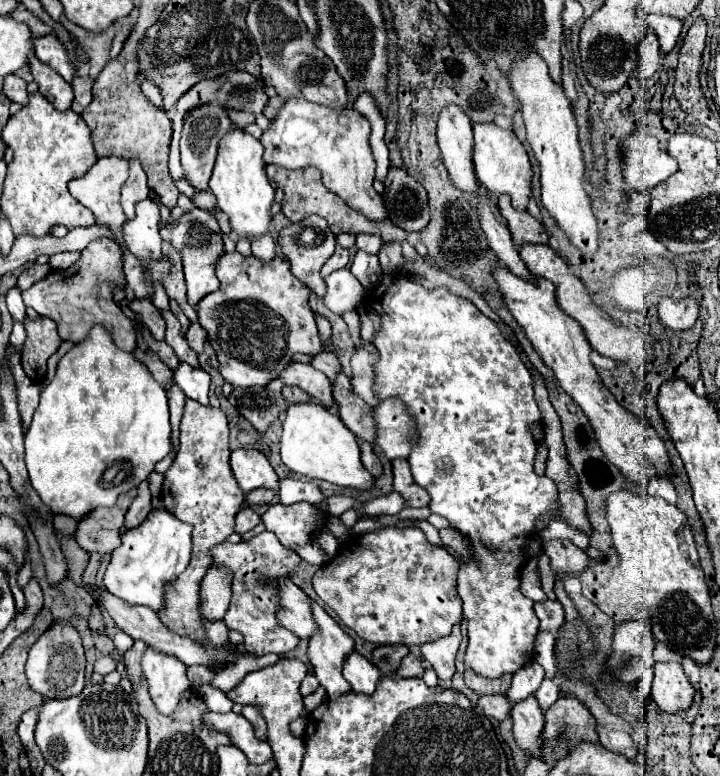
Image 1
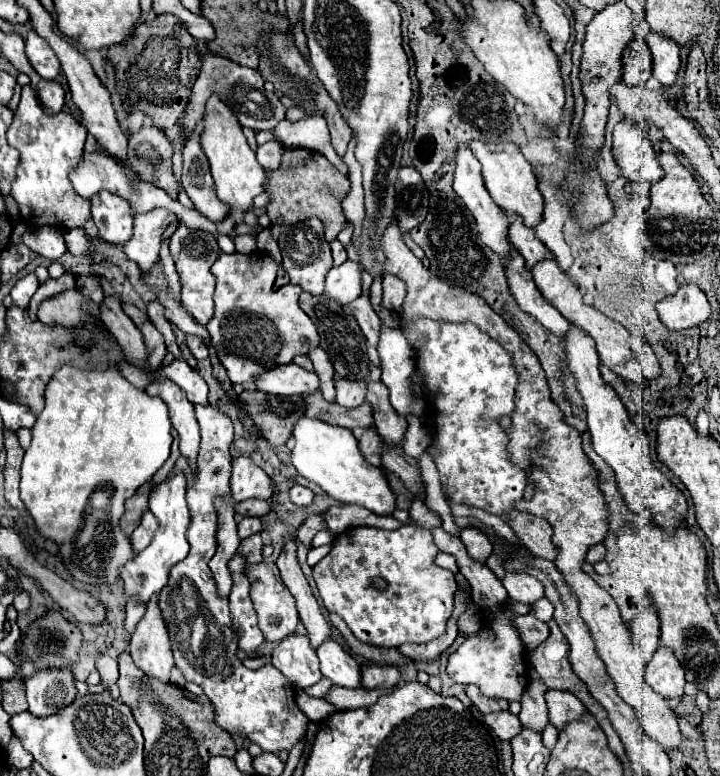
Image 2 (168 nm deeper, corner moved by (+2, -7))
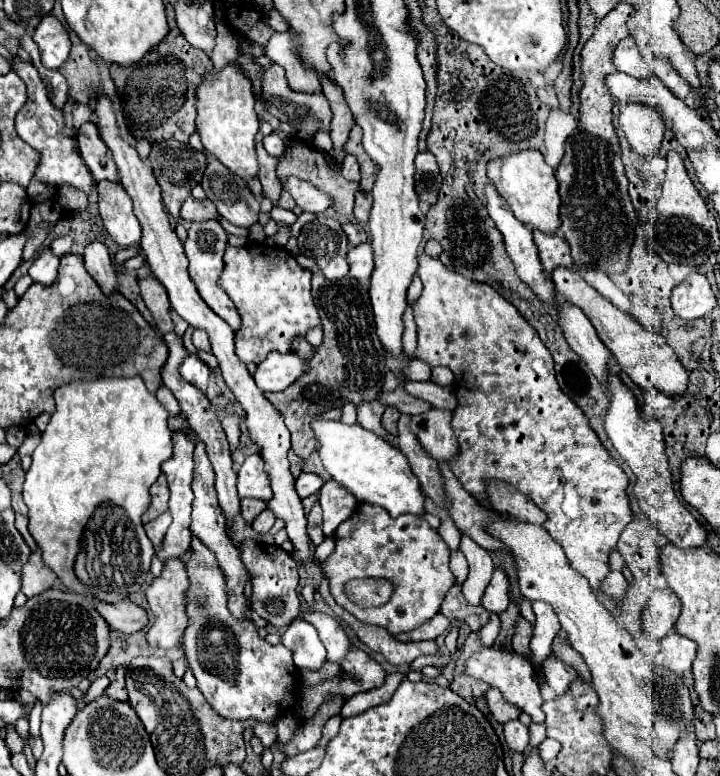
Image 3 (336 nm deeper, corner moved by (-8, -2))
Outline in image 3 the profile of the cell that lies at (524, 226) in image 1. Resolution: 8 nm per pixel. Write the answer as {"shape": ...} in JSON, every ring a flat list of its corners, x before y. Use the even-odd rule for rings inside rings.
{"shape":[[534,230,534,242,538,246,538,256,544,266,544,270,550,274,556,266,572,266,572,256,570,256,570,246,564,238,560,236,550,236,540,230]]}

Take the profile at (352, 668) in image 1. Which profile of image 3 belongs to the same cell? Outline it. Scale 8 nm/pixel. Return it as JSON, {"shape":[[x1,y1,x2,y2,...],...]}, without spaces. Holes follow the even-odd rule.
{"shape":[[304,612,304,618,316,626,318,636,328,650,328,662,342,664,342,660,350,652,350,640,342,626,332,616,320,612]]}

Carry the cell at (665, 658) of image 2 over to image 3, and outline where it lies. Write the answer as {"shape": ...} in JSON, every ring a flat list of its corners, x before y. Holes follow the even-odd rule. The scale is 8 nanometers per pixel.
{"shape":[[672,632,660,642,660,652,654,658,654,664,662,666,678,676,684,676,686,672,692,670,694,656,696,656,696,642,680,636,680,634,676,636]]}

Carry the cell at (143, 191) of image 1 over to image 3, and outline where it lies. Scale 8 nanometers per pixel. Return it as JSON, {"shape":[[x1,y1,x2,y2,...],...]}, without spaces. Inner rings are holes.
{"shape":[[102,180,96,184,100,216,104,220,106,232,122,248,138,244,142,238,142,228,132,212,132,198,126,194,122,184]]}

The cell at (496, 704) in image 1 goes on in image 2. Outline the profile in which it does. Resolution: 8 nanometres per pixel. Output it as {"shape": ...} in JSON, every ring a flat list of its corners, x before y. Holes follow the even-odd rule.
{"shape":[[500,711,500,713,490,713,484,717,484,723,488,727,494,729,494,733,502,739,502,741,510,741,514,735,518,735,518,731,522,731,522,725,518,721,518,717,514,717,510,711]]}

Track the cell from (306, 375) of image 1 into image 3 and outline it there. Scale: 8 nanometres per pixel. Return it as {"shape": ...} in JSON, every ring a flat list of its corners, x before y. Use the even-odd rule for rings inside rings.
{"shape":[[272,352,264,362,258,364,254,380,262,392,280,392,294,384,306,372,308,360,300,358,296,352]]}

